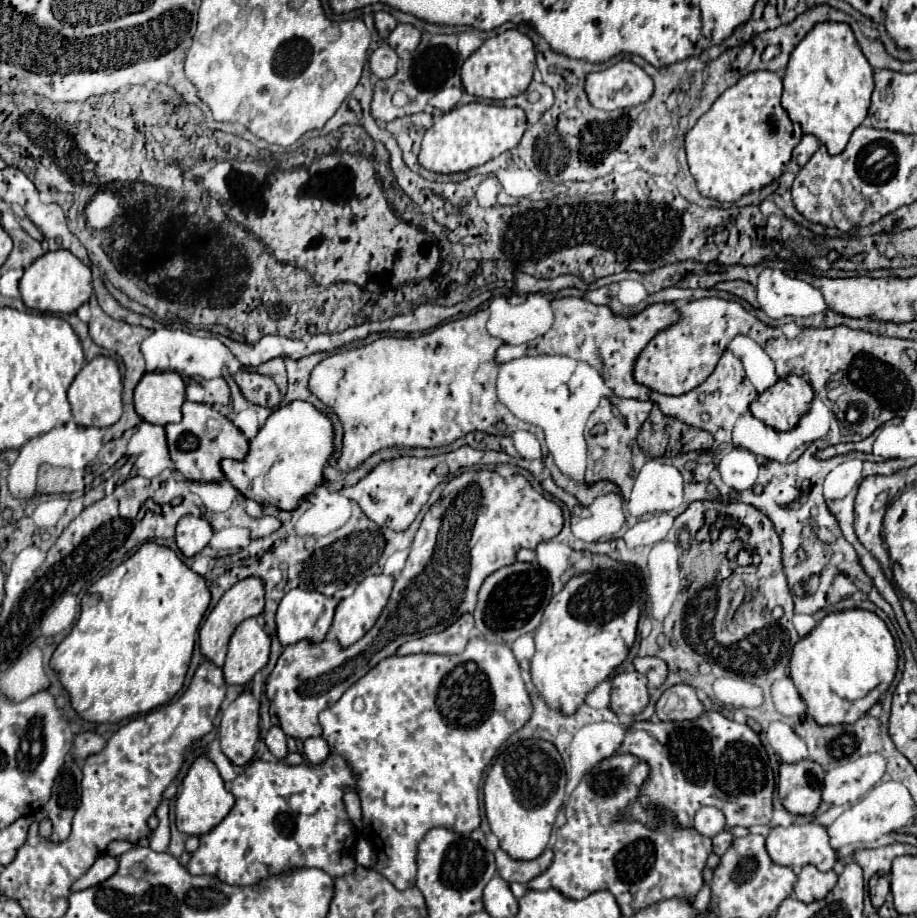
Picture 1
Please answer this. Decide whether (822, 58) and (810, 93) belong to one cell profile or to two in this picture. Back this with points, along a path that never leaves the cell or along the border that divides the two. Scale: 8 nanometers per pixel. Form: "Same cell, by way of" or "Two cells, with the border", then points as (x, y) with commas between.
Same cell, by way of (816, 76)

